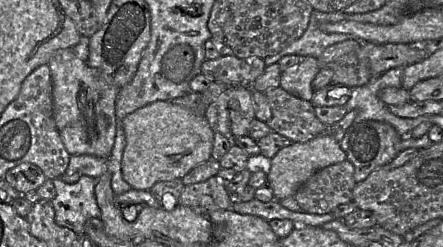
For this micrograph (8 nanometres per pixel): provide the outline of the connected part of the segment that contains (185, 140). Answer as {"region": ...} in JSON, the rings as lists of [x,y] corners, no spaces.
{"region":[[[155,101],[128,114],[122,120],[126,146],[121,161],[123,179],[136,190],[149,190],[155,183],[182,179],[189,171],[211,158],[214,132],[204,115],[170,101]]]}

